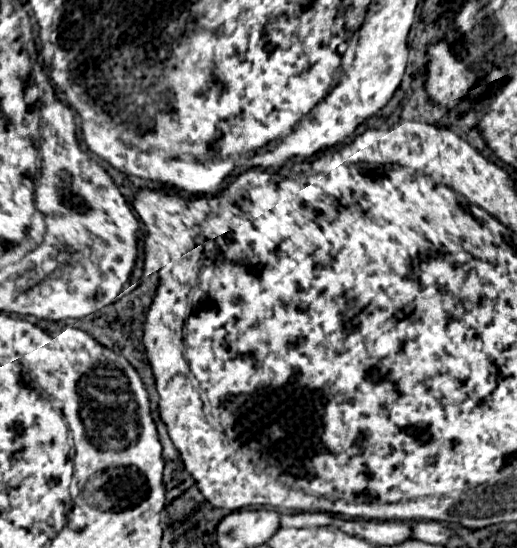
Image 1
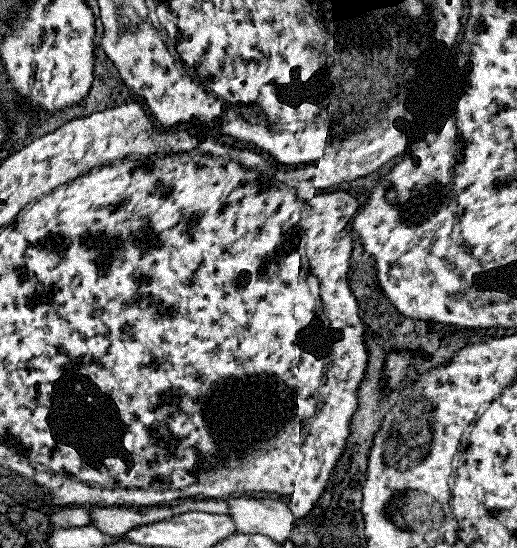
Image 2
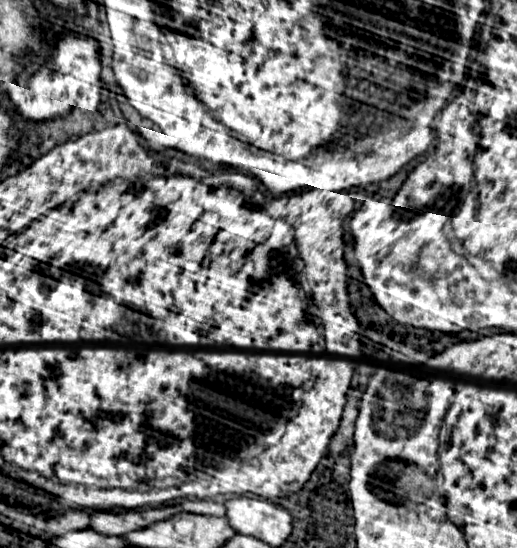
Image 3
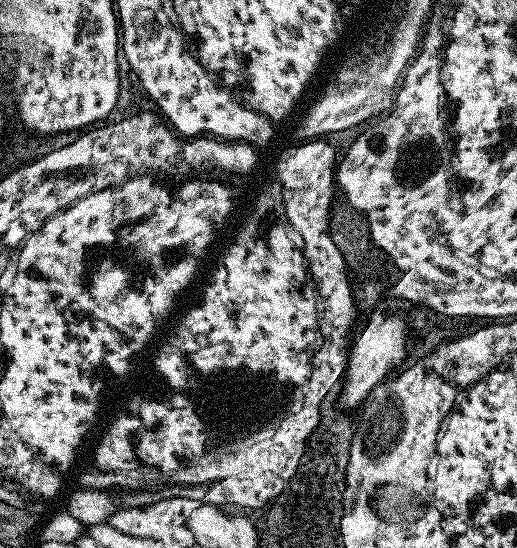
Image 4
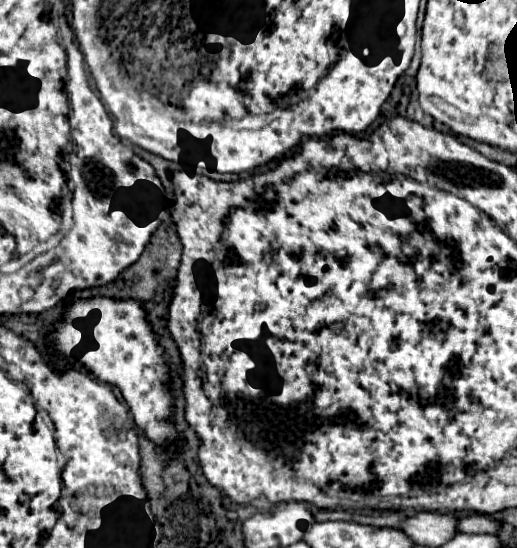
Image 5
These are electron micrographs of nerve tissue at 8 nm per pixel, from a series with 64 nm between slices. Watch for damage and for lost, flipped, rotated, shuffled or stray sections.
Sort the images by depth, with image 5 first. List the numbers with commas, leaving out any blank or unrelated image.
5, 4, 2, 3, 1

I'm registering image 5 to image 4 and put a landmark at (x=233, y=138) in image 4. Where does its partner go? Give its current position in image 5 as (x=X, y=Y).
(x=315, y=136)

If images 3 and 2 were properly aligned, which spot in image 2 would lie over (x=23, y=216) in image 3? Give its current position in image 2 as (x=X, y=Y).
(x=37, y=190)

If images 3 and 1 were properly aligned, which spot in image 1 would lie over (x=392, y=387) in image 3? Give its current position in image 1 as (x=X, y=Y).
(x=122, y=402)

